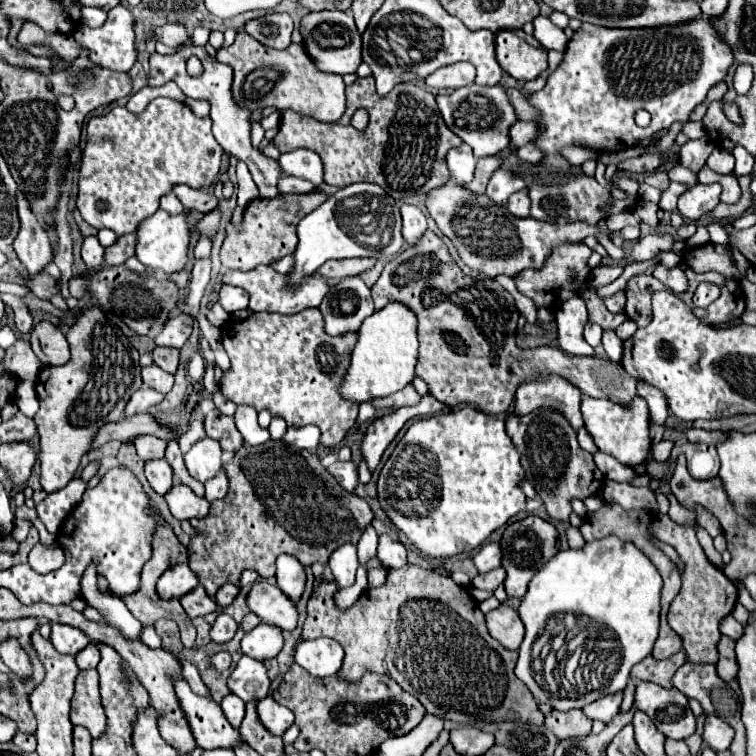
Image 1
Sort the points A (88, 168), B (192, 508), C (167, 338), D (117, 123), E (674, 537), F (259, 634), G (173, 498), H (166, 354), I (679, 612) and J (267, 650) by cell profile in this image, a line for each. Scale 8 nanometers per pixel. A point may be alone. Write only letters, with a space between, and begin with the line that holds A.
A D
B G
C
E I
F J
H

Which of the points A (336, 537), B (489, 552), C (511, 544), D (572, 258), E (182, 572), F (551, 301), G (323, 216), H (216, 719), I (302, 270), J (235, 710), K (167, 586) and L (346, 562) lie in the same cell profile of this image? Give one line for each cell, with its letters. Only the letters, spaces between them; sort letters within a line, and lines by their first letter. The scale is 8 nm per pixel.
A
B
C
D F
E K
G I
H
J
L

